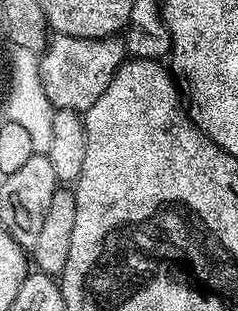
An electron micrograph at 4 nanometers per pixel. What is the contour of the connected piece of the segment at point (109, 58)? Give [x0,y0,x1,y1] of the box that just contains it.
[37,34,127,112]

